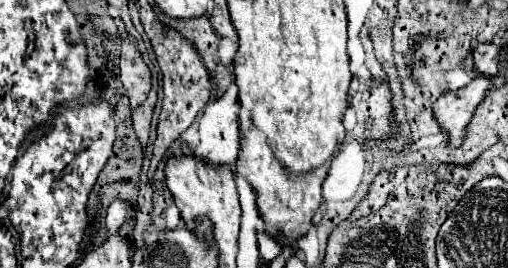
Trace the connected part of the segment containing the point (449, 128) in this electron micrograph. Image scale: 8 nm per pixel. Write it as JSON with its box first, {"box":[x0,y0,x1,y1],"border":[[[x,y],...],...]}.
{"box":[432,77,492,147],"border":[[[476,77],[466,87],[458,91],[448,91],[432,105],[432,115],[438,121],[440,129],[448,135],[448,147],[456,147],[462,143],[462,135],[466,133],[466,123],[470,115],[474,115],[474,107],[486,95],[486,87],[492,87],[490,77]]]}

